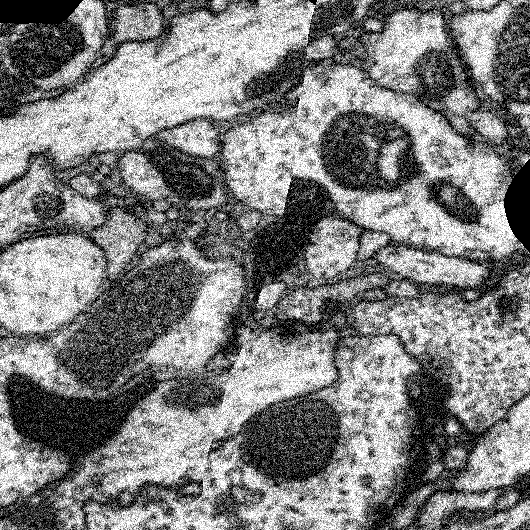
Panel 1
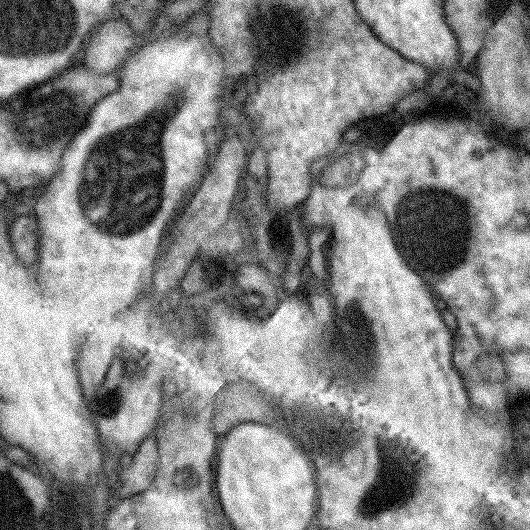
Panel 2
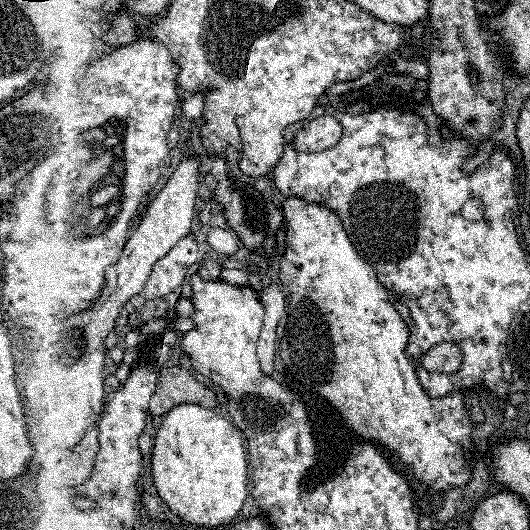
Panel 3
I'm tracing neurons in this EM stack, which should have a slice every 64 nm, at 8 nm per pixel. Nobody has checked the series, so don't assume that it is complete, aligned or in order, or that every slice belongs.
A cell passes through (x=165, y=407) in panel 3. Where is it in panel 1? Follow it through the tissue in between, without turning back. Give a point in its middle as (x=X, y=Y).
(x=120, y=239)

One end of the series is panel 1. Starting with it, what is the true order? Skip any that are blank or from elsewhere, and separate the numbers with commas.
1, 2, 3

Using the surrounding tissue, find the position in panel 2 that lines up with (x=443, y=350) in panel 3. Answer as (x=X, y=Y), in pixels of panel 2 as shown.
(x=489, y=360)

